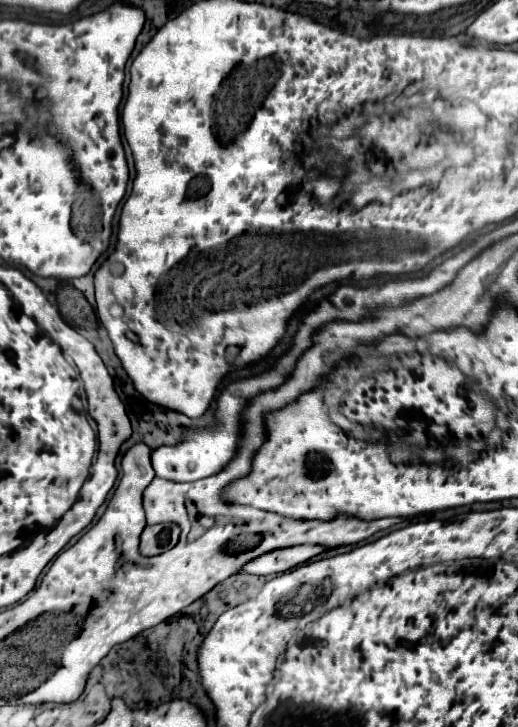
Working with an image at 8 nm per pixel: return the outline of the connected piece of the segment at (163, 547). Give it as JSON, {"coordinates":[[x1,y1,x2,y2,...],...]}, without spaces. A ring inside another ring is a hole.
{"coordinates":[[176,523,146,525,140,537,140,553,146,557,160,555,178,543,178,535,180,535,180,527]]}

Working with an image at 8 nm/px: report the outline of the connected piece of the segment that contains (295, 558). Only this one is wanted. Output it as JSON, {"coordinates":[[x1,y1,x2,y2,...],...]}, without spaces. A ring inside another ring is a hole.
{"coordinates":[[298,545,292,549,278,549,272,553,266,553,258,557,256,561,250,561,244,565,244,573,252,575,272,575,272,573,284,573,288,569,298,567,300,563,306,563,314,555,322,553,324,549,314,547,314,545]]}

